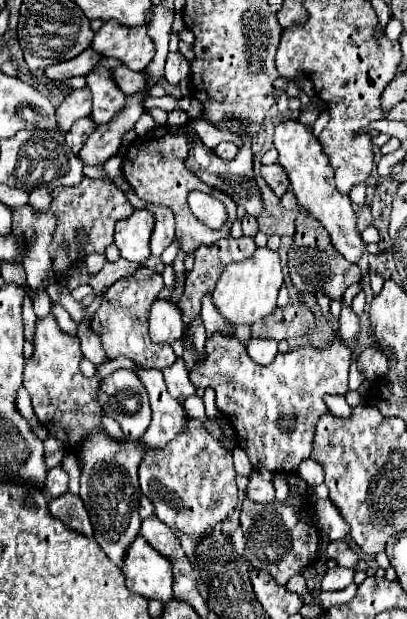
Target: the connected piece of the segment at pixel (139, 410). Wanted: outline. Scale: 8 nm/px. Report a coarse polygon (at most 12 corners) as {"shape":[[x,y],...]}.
{"shape":[[133,370],[101,380],[103,412],[129,440],[151,422],[149,396]]}

